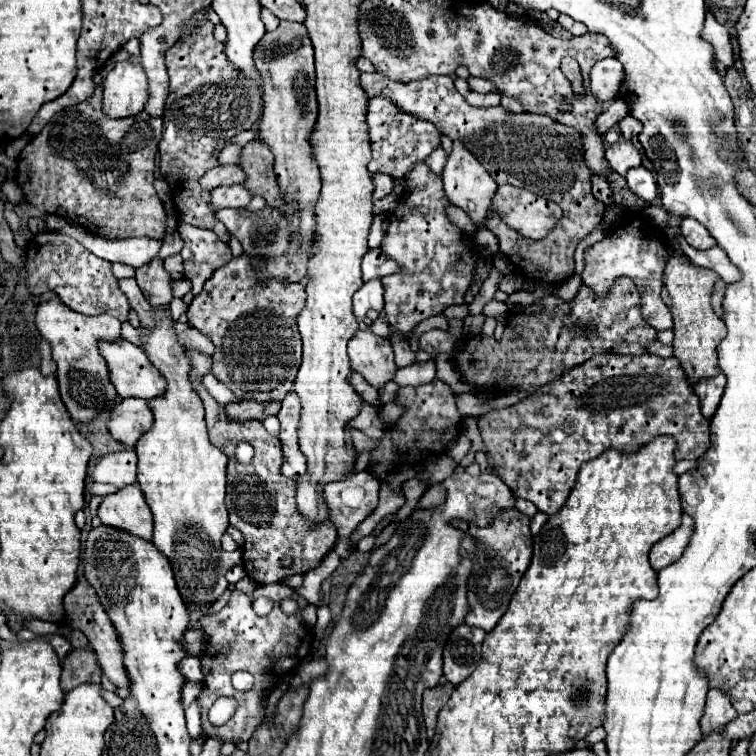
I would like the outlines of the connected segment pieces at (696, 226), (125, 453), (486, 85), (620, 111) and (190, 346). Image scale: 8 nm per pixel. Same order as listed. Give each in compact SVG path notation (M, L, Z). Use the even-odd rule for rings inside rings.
M684 218L682 224L680 224L680 228L682 228L682 234L684 234L686 242L688 242L690 246L694 246L696 250L708 250L708 248L716 246L716 242L714 242L714 238L710 236L710 232L708 232L698 220L694 220L694 218Z
M126 448L116 454L104 456L92 472L96 482L108 482L116 488L128 486L136 482L136 452L132 448Z
M470 78L468 84L470 84L470 88L476 90L476 92L498 92L498 90L494 88L494 84L488 82L488 80L484 80L484 78L478 78L478 80L476 80L476 78Z
M616 98L602 114L600 114L600 134L604 134L608 128L618 124L622 118L626 118L630 112L630 106L626 106L624 98Z
M190 328L186 332L178 334L178 342L186 348L186 350L198 350L202 354L214 354L214 344L210 342L210 338L206 338L202 332L198 332L196 328Z

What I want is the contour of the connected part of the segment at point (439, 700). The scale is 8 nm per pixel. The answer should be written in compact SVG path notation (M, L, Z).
M442 684L442 686L434 686L434 688L430 688L430 690L424 692L422 708L424 708L424 722L426 722L426 728L428 728L428 738L434 736L436 716L440 712L440 708L448 702L452 690L454 690L452 684Z

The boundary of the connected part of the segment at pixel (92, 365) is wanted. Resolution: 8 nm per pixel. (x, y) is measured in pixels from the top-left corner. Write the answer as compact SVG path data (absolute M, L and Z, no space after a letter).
M52 298L38 304L36 326L52 348L52 360L58 366L60 396L66 410L70 412L74 422L80 424L92 422L106 404L112 404L118 398L110 382L106 362L98 354L98 340L118 340L120 322L108 314L100 314L100 316L78 314L70 310L60 298Z

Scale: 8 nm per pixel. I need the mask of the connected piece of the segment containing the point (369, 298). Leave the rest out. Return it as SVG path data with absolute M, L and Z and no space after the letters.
M380 278L364 282L362 288L358 288L354 294L354 314L360 322L364 322L368 310L384 310L384 288Z

